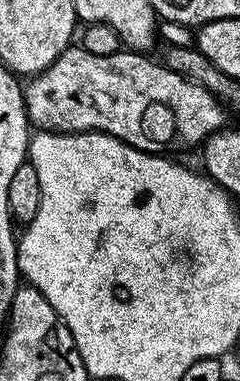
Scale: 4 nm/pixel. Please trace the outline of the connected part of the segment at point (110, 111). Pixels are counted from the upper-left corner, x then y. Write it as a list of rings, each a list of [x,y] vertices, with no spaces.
[[[82,45],[68,46],[61,56],[57,56],[57,60],[53,60],[53,64],[49,64],[49,68],[34,75],[26,83],[23,99],[27,105],[28,123],[39,130],[57,130],[61,134],[108,134],[133,148],[146,150],[148,154],[187,150],[195,145],[198,147],[211,134],[224,129],[224,103],[201,84],[173,72],[162,61],[154,62],[147,57],[151,56],[126,48],[120,49],[118,54],[93,56],[93,52],[85,52]]]

